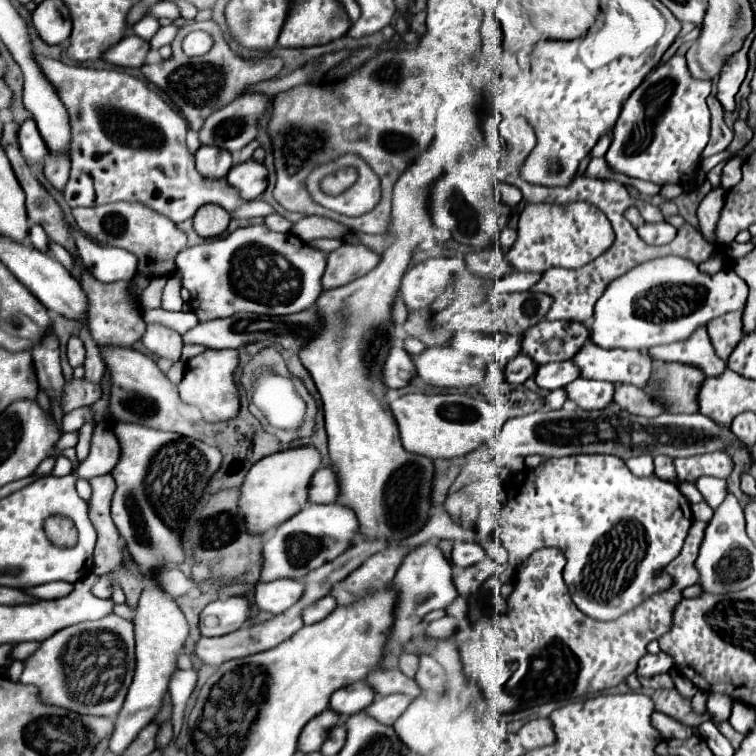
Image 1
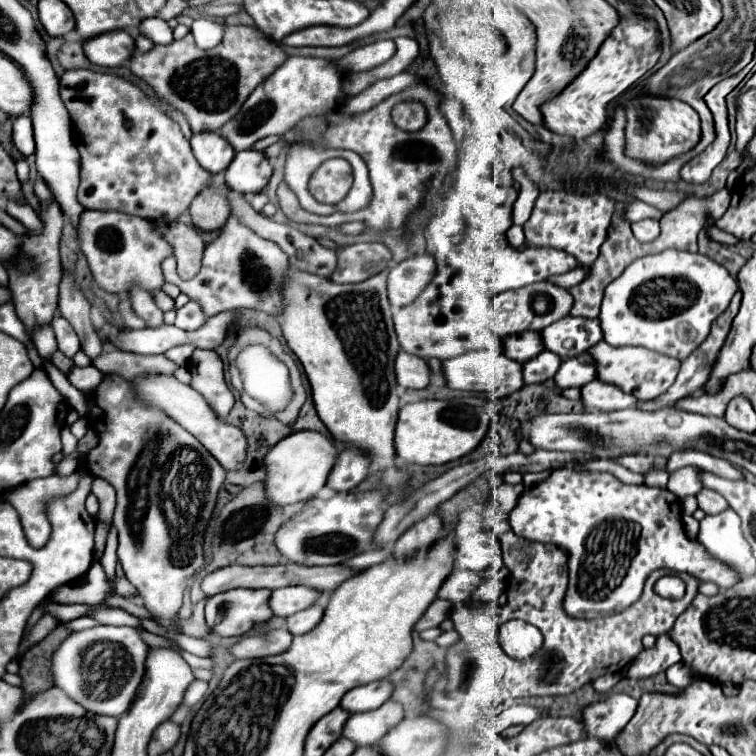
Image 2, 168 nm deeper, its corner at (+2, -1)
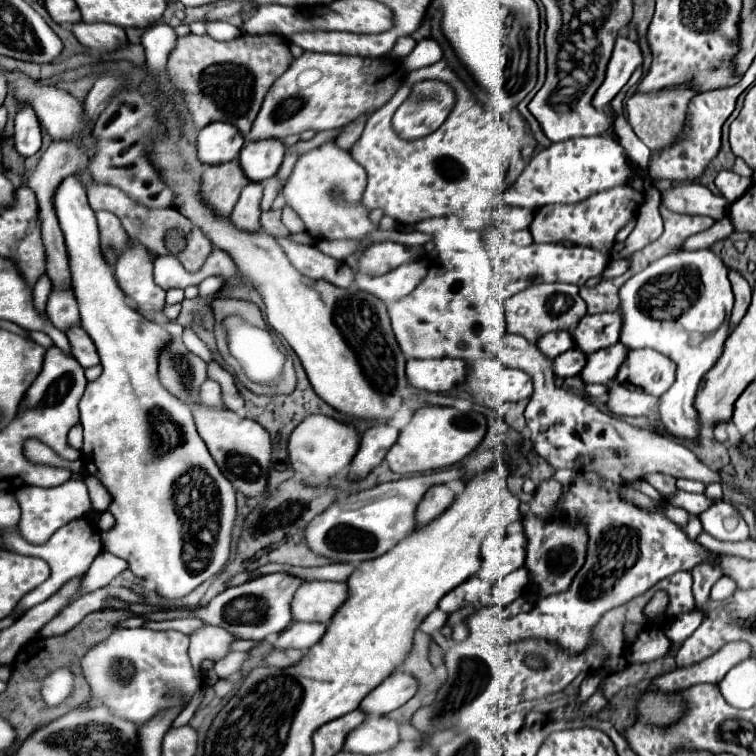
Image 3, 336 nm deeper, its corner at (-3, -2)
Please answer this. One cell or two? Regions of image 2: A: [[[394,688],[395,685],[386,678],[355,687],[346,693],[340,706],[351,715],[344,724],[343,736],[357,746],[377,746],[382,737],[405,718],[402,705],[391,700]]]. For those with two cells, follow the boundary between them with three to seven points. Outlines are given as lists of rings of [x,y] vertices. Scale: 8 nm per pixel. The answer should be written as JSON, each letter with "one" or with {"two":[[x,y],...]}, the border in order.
{"A":{"two":[[390,700],[371,710],[351,714]]}}

